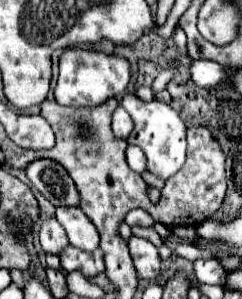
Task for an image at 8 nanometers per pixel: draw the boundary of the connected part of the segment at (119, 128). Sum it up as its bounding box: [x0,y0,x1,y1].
[113,104,133,138]

